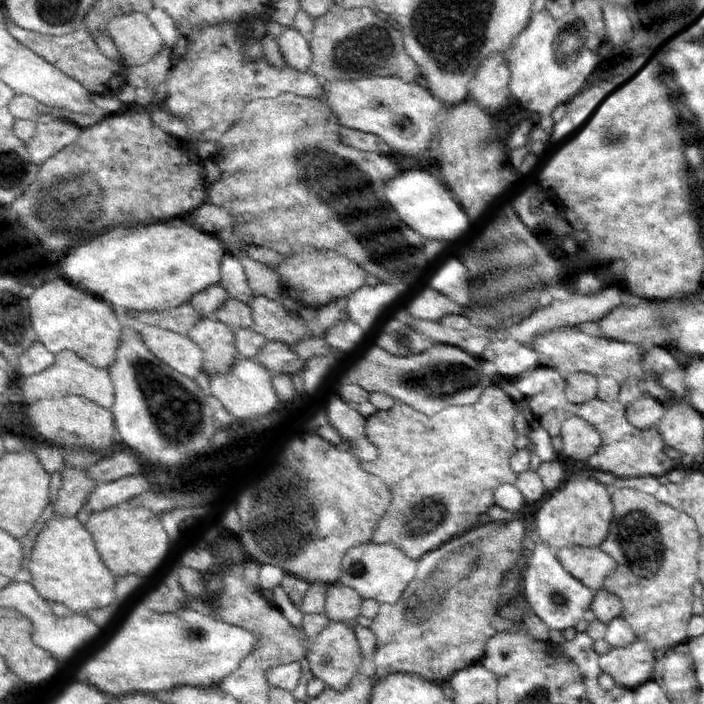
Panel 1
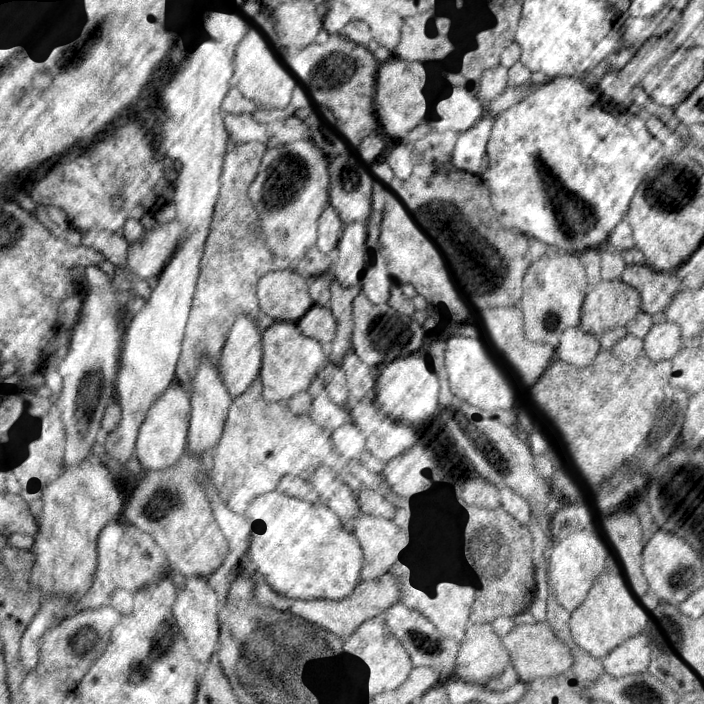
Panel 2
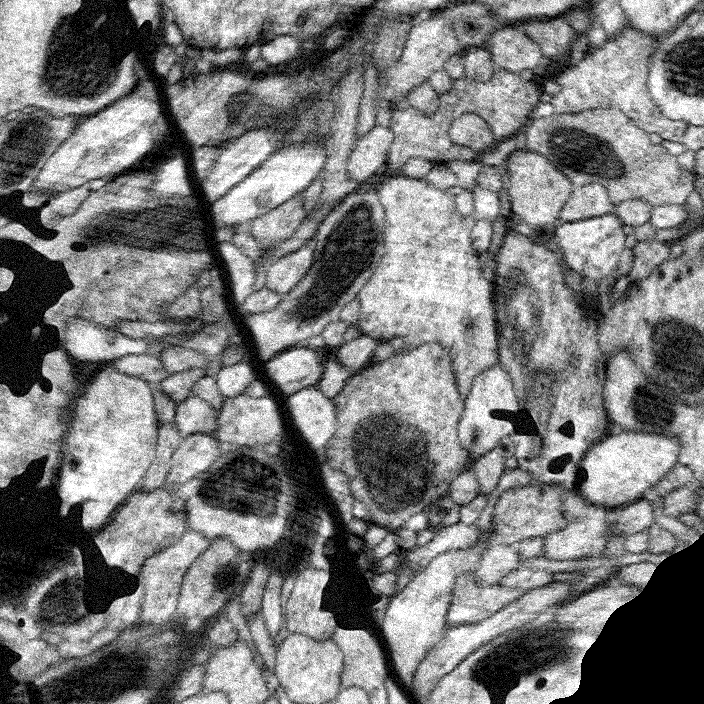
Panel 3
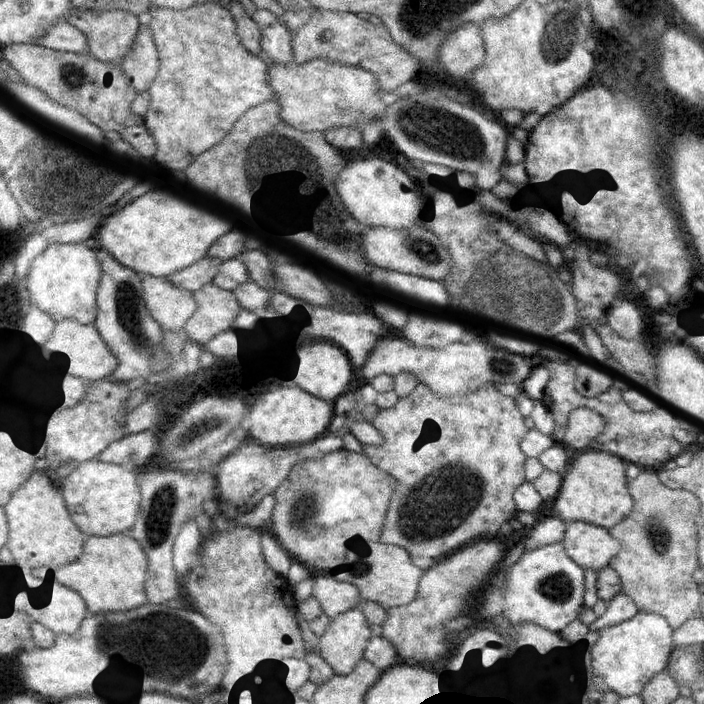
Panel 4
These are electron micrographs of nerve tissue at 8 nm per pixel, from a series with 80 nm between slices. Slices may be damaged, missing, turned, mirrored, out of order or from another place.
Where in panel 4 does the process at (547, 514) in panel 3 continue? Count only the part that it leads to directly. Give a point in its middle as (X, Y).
(343, 643)

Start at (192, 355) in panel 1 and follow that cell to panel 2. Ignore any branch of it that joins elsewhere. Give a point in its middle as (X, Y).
(384, 547)

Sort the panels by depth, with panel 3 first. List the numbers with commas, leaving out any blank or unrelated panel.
3, 1, 4, 2

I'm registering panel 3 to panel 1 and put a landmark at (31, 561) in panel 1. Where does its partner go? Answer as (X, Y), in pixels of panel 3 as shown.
(285, 699)

